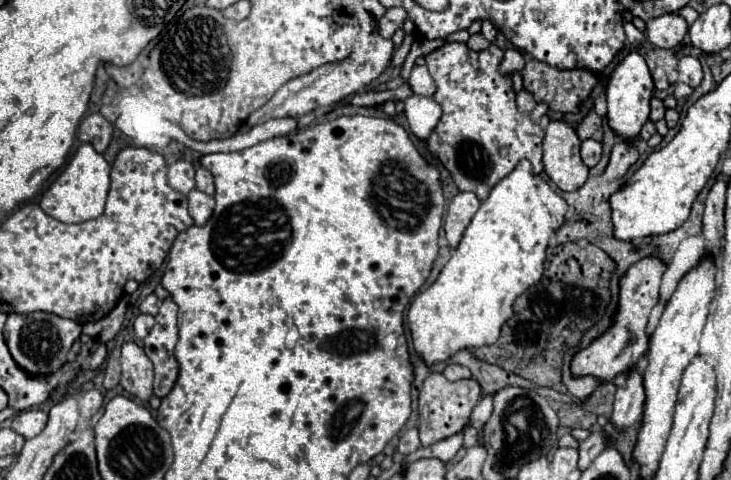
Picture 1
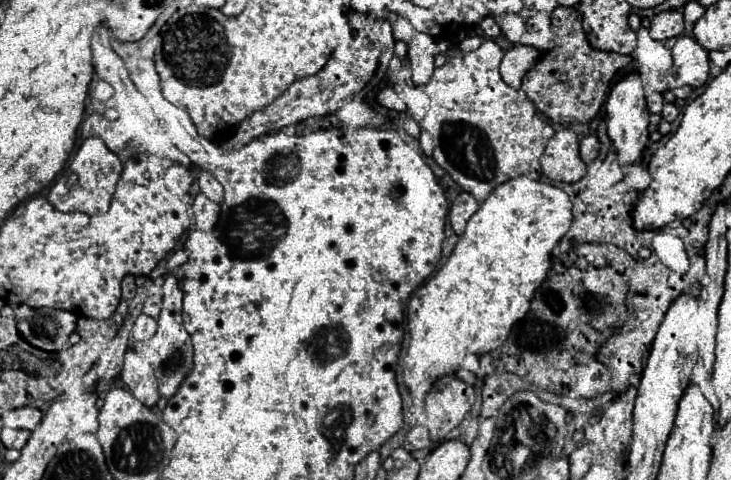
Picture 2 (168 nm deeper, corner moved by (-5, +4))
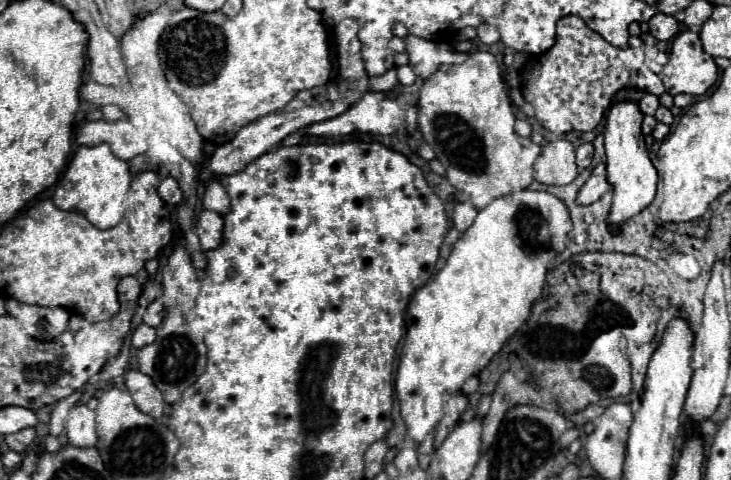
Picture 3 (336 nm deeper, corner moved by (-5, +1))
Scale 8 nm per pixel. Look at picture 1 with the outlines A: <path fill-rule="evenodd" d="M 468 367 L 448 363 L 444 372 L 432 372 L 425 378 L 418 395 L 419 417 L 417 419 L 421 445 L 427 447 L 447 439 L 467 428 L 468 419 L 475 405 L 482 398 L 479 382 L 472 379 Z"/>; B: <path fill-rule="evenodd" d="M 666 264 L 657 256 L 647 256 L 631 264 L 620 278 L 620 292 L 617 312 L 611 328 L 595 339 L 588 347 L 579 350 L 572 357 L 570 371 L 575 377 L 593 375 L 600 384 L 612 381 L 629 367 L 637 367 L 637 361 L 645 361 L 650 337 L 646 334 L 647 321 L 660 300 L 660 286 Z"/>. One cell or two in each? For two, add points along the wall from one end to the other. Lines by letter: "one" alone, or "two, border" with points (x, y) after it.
A: two, border (444, 372), (444, 375), (451, 381), (470, 378)
B: one

